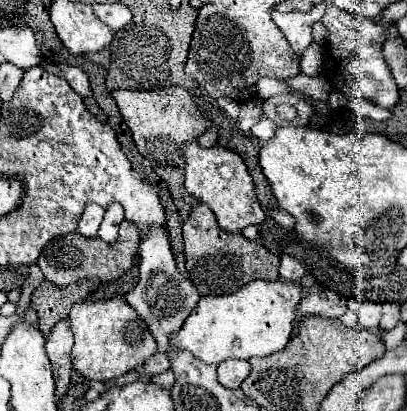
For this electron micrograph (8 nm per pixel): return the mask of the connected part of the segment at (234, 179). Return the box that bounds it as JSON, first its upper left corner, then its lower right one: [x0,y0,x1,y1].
[185,142,265,232]

